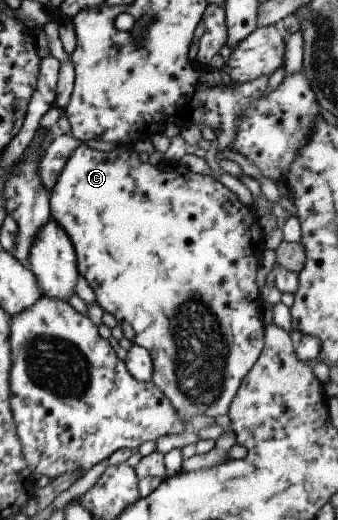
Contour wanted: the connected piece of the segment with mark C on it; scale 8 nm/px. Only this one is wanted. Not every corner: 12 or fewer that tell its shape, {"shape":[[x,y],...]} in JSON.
{"shape":[[84,143],[49,192],[178,420],[264,344],[264,233],[209,175]]}

